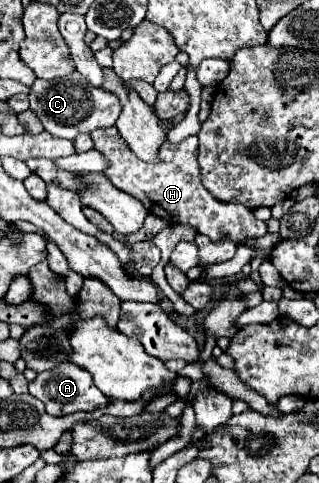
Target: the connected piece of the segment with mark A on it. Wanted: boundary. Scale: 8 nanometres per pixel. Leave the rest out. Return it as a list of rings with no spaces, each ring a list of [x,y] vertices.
[[[60,363],[50,371],[38,373],[36,379],[30,383],[30,395],[40,399],[50,415],[60,415],[60,417],[76,411],[90,411],[108,401],[108,397],[94,385],[92,377],[84,369],[78,369],[72,363]]]

